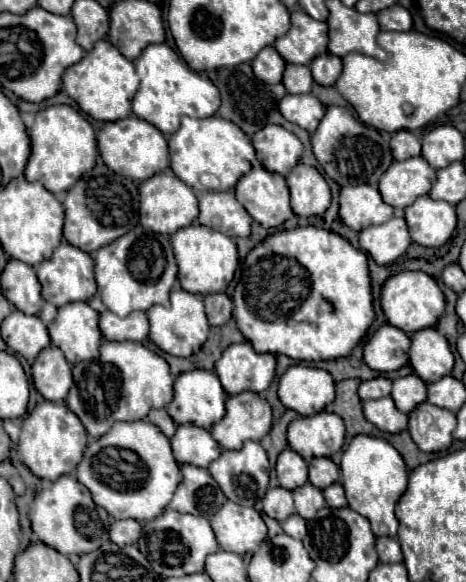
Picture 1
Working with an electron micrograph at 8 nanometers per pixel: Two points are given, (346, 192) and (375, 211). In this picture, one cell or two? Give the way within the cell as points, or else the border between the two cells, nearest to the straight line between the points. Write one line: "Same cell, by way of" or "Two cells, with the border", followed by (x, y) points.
Same cell, by way of (361, 203)

